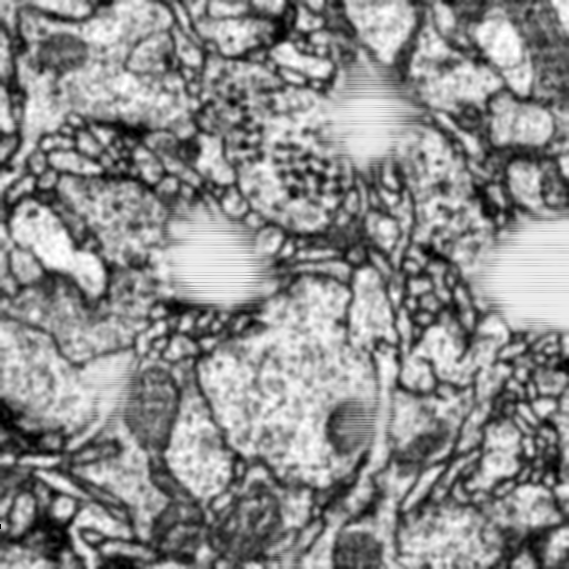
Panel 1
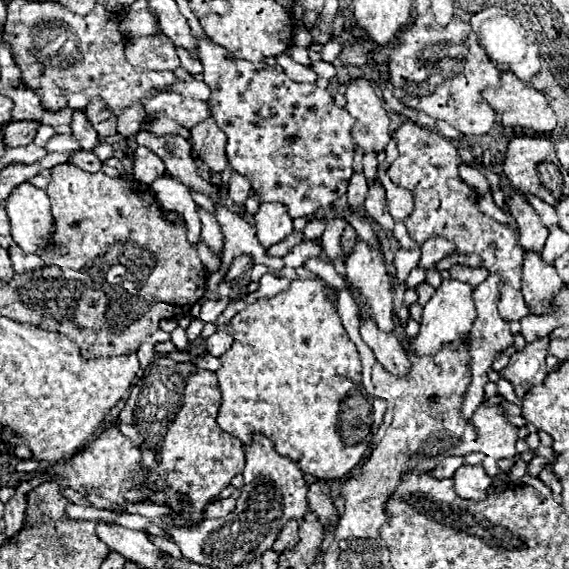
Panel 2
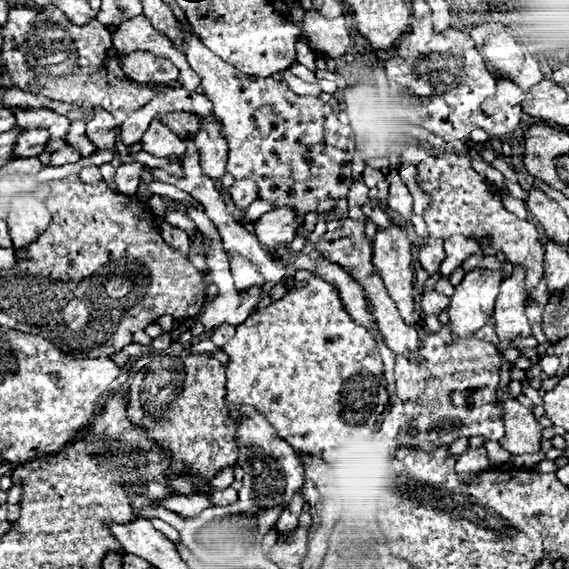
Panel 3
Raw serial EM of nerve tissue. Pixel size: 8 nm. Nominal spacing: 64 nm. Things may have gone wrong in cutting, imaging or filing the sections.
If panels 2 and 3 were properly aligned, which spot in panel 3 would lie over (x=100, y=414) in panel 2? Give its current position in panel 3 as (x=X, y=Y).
(x=100, y=402)

